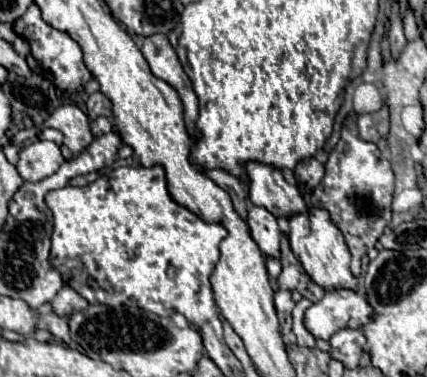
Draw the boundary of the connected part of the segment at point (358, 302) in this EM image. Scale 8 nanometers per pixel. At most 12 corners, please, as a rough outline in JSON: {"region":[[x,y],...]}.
{"region":[[327,290],[305,312],[305,328],[329,340],[371,320],[365,296]]}

